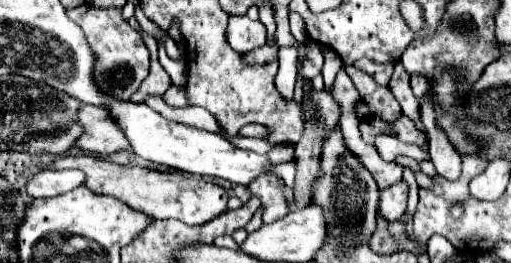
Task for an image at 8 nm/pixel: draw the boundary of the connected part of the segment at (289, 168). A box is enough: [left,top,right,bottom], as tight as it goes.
[269,162,295,188]

